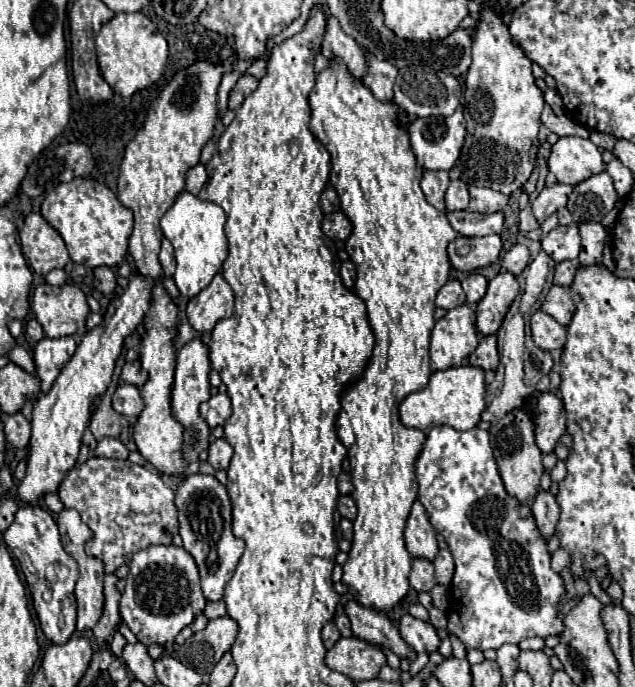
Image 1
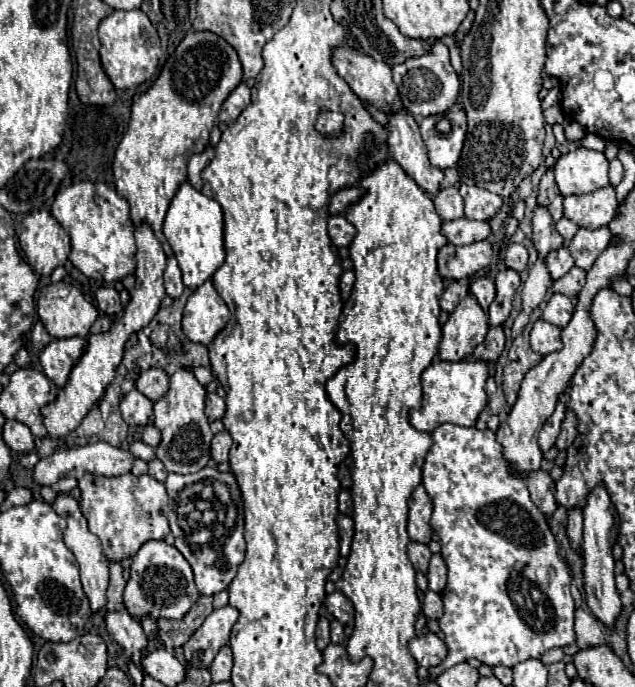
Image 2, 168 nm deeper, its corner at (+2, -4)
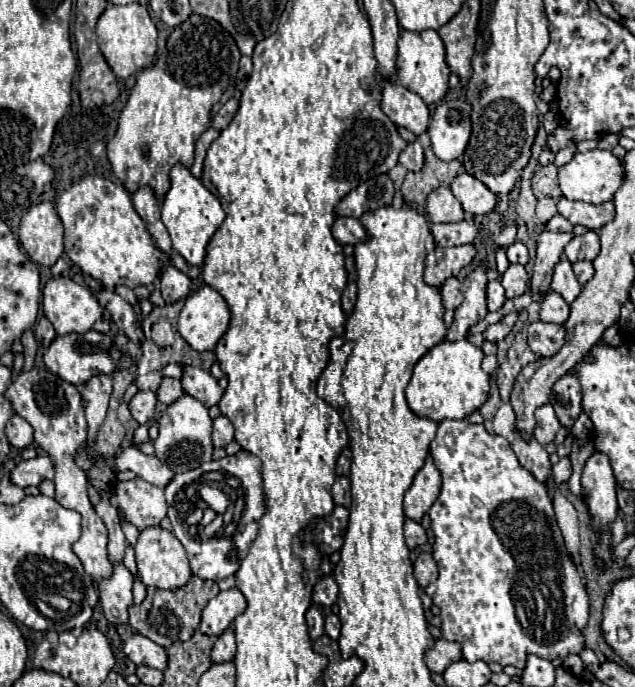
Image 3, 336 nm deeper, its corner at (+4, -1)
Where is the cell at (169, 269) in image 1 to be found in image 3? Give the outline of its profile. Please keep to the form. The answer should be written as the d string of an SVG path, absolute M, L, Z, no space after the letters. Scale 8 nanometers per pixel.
M173 264L161 272L161 294L167 304L185 298L189 294L189 286L191 286L189 276L177 270Z

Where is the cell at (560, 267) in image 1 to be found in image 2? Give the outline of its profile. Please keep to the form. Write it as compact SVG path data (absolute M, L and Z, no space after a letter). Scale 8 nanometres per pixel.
M573 267L565 277L553 283L553 291L563 293L567 297L575 297L583 289L583 285L585 285L585 271L581 267Z

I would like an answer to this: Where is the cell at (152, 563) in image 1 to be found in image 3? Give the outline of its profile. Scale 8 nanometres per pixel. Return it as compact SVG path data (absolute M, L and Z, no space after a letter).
M147 528L139 534L135 544L135 556L137 556L137 576L145 584L145 588L157 588L157 590L179 590L191 580L191 568L185 554L183 544L175 538L173 532L167 532L163 528Z

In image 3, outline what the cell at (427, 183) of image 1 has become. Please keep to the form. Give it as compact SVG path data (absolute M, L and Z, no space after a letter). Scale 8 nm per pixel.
M419 140L409 142L405 150L399 154L399 164L403 164L409 172L421 172L425 168L425 150Z

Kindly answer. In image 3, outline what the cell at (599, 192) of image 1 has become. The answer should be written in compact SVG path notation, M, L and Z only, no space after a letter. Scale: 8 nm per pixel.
M561 198L557 204L557 210L563 218L567 218L571 224L585 226L589 230L599 230L611 218L615 216L615 206L613 202L603 202L603 204L587 204L587 202L577 202L577 200L567 200Z

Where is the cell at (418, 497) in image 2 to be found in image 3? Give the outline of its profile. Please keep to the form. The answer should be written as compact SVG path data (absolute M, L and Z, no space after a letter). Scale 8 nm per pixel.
M427 458L425 466L417 472L413 486L405 494L405 516L421 522L421 518L429 512L433 502L439 496L439 472L435 470L435 464L431 458Z

